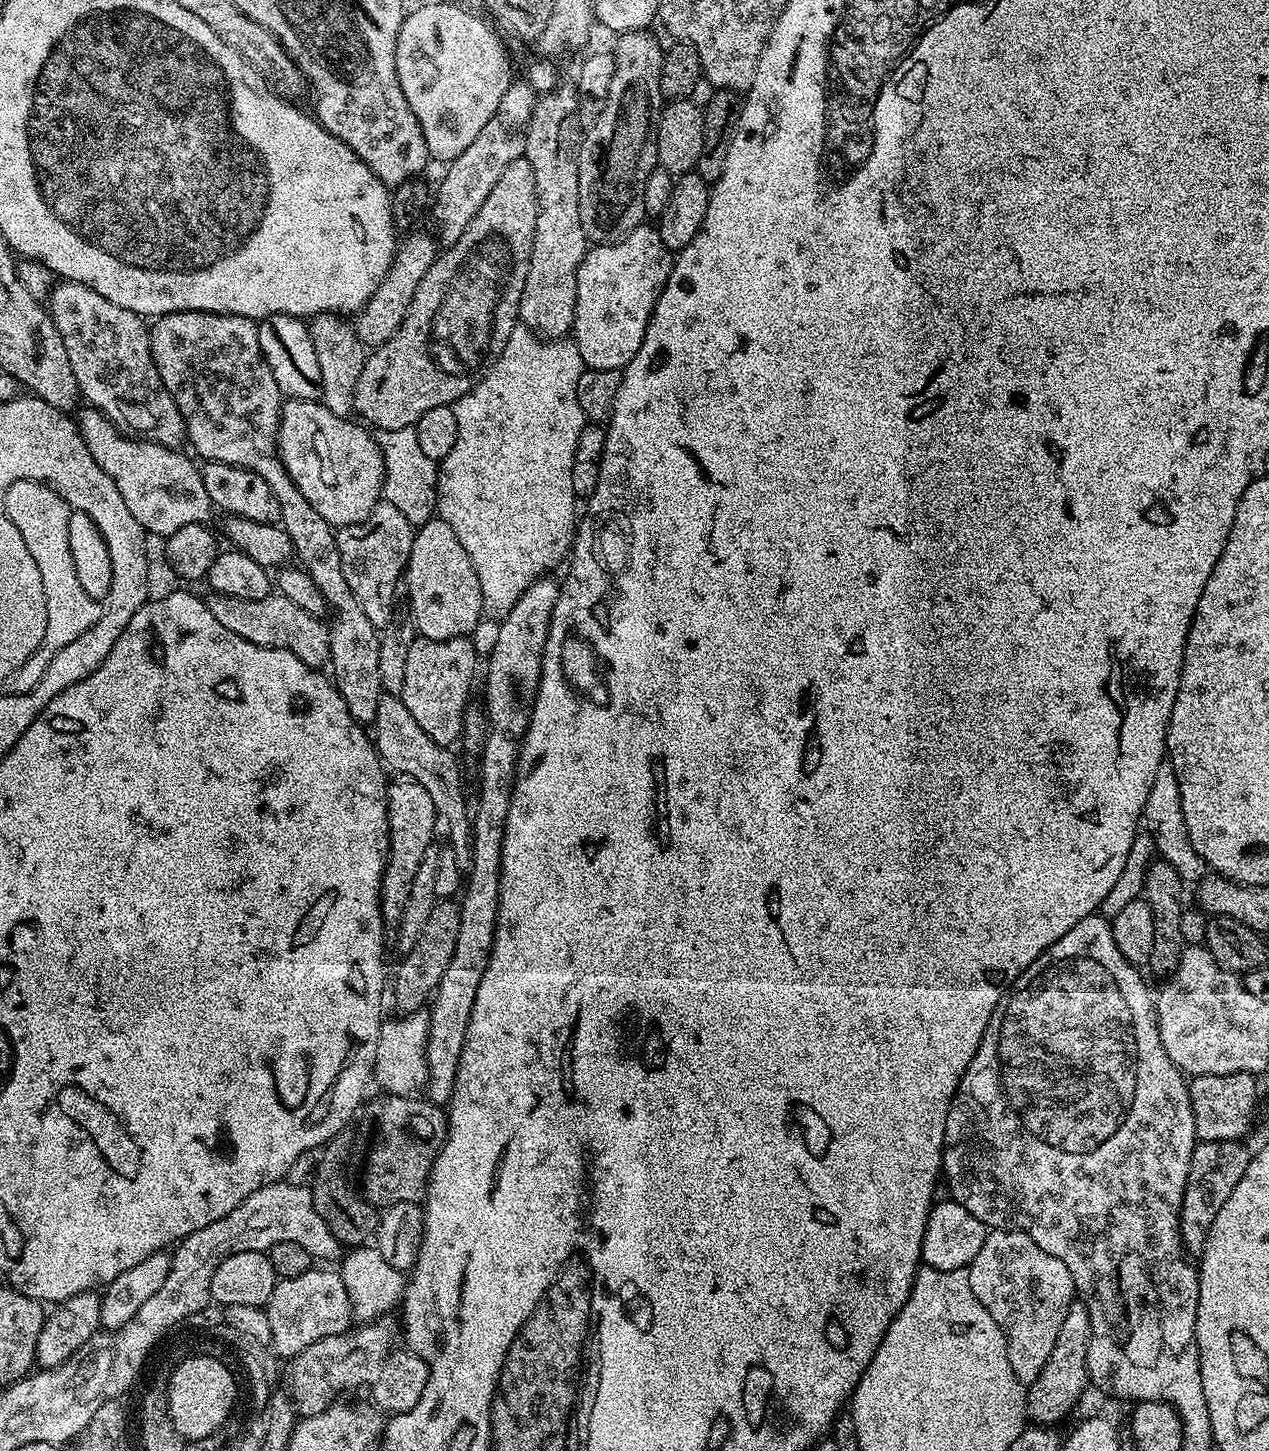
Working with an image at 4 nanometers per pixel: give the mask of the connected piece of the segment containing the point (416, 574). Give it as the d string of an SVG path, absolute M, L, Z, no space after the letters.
M439 518L419 525L415 533L406 569L406 584L408 580L408 604L412 607L410 619L415 624L417 633L425 640L471 637L472 631L479 626L484 616L484 603L482 586L478 586L478 574L474 570L474 562L470 562L470 554L466 554L462 542L458 542L458 534L454 534L454 530L450 530L450 526L446 526L446 522Z

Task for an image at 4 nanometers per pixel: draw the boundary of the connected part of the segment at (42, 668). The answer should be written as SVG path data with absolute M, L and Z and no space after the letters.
M19 480L10 486L10 490L6 490L4 505L10 522L18 526L18 534L22 534L22 542L26 542L26 550L30 550L30 558L34 558L38 578L42 578L42 594L46 598L46 622L38 650L34 650L34 654L30 654L30 658L26 658L26 662L22 662L22 666L18 666L18 670L2 682L7 695L21 696L42 682L42 674L46 674L46 666L50 666L50 658L54 658L58 650L65 649L74 639L82 638L96 625L102 604L90 598L78 582L69 543L69 523L73 510L67 502L40 481Z

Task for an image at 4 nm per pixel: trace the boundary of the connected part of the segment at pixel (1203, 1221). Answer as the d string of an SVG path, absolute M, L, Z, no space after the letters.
M1215 1140L1197 1143L1194 1154L1190 1158L1190 1170L1186 1178L1186 1190L1182 1194L1180 1207L1180 1240L1184 1244L1185 1253L1189 1257L1199 1258L1204 1253L1206 1238L1210 1226L1214 1226L1214 1218L1218 1218L1218 1210L1226 1203L1226 1198L1242 1182L1242 1174L1246 1174L1246 1166L1250 1166L1253 1153L1248 1152L1247 1143L1239 1140Z

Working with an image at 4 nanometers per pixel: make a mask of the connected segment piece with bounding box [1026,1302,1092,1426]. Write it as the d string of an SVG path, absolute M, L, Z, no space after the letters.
M1074 1302L1070 1310L1066 1310L1066 1318L1058 1329L1058 1338L1054 1341L1054 1350L1050 1350L1050 1358L1046 1358L1046 1366L1042 1366L1042 1374L1034 1378L1032 1384L1026 1388L1026 1416L1036 1426L1056 1426L1059 1420L1064 1420L1076 1408L1084 1387L1089 1387L1088 1367L1086 1366L1086 1350L1090 1342L1090 1314L1082 1302Z

